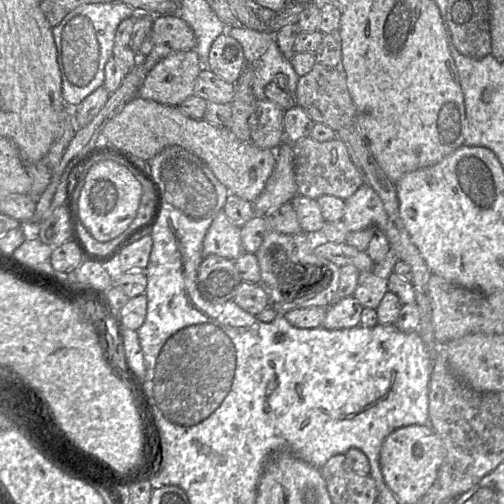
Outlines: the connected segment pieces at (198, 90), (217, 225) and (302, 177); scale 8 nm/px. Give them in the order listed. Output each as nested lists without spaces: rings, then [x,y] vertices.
[[[202,70],[194,84],[193,95],[207,102],[230,104],[235,93],[235,86],[228,83],[210,70]]]
[[[221,211],[210,225],[203,241],[203,257],[218,255],[236,260],[244,253],[240,228]]]
[[[311,137],[293,143],[295,178],[298,195],[317,200],[321,196],[334,196],[347,200],[365,184],[362,173],[352,162],[345,144],[336,137],[326,142],[317,142]]]

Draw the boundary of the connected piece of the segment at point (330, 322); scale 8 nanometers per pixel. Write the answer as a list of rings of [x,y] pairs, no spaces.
[[[347,296],[327,308],[322,328],[327,330],[348,329],[360,325],[364,307],[353,296]]]

